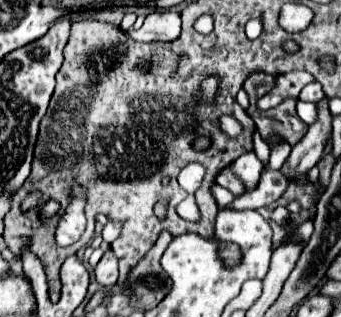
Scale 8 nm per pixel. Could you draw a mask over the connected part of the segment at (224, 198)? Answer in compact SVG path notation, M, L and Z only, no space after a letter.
M213 185L213 197L217 199L217 205L219 205L221 209L225 209L229 203L233 203L233 201L237 199L237 195L233 195L231 191L227 191L227 189L221 187L221 185Z

